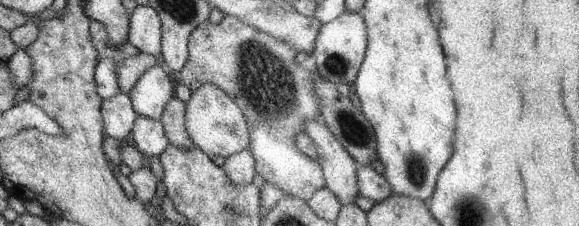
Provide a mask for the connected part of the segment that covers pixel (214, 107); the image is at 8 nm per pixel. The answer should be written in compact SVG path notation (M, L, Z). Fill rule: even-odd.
M201 84L191 93L184 104L184 128L191 143L200 152L210 156L222 156L227 159L233 154L248 149L248 131L241 110L233 100L217 86Z

